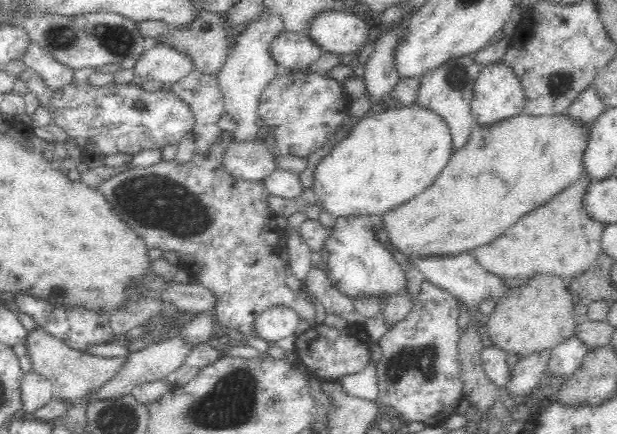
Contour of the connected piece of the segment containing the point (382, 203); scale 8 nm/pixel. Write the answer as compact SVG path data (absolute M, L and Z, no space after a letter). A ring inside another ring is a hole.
M416 102L410 105L398 105L395 104L390 109L377 109L377 112L373 116L360 119L348 133L348 136L337 143L333 149L318 163L315 170L315 182L313 190L315 196L318 199L318 203L323 205L327 211L333 216L350 216L358 215L362 213L385 213L390 208L397 207L400 204L404 204L410 198L414 198L418 193L425 191L430 185L432 185L438 176L448 166L450 157L456 150L454 148L453 141L453 129L450 126L448 120L444 116L438 115L434 110L426 107L426 105L420 105Z

